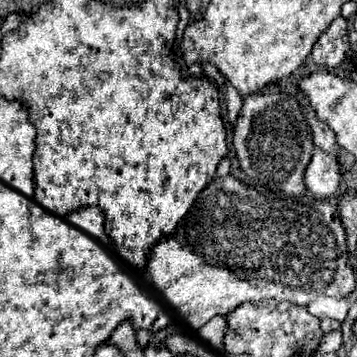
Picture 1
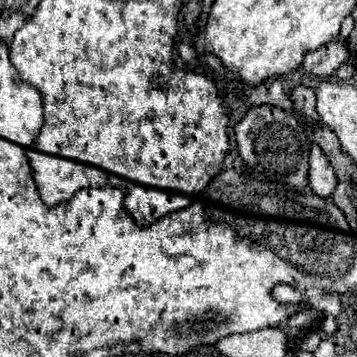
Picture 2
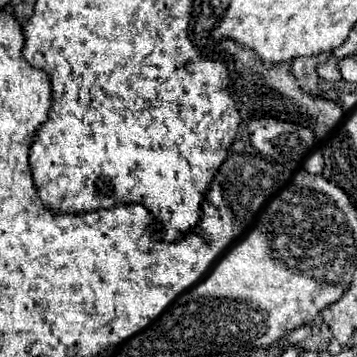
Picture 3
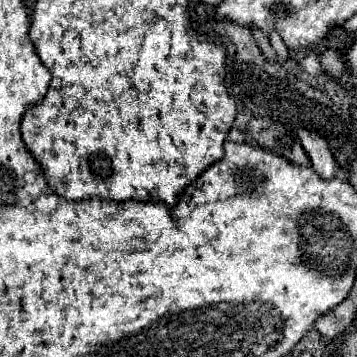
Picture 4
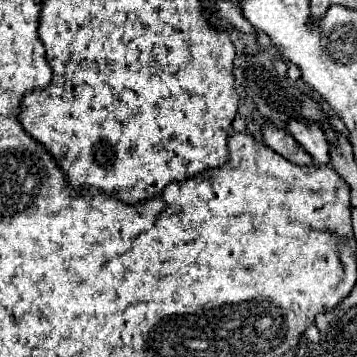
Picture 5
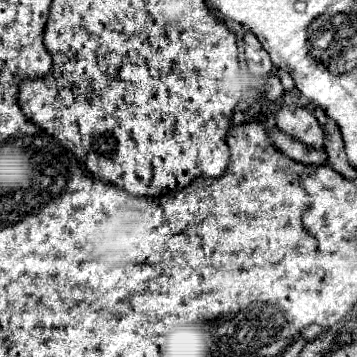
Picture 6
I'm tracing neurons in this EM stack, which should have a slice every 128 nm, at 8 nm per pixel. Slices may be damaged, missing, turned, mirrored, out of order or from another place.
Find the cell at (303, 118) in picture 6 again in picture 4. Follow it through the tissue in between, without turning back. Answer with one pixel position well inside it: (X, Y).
(316, 148)

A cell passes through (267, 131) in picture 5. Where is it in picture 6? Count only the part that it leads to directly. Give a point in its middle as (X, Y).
(313, 156)

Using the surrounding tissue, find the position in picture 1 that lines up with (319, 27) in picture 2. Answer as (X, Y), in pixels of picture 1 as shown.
(318, 23)

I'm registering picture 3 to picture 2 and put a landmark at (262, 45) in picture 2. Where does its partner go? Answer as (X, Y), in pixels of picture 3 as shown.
(273, 43)

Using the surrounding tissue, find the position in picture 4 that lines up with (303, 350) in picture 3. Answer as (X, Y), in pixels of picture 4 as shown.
(308, 354)

